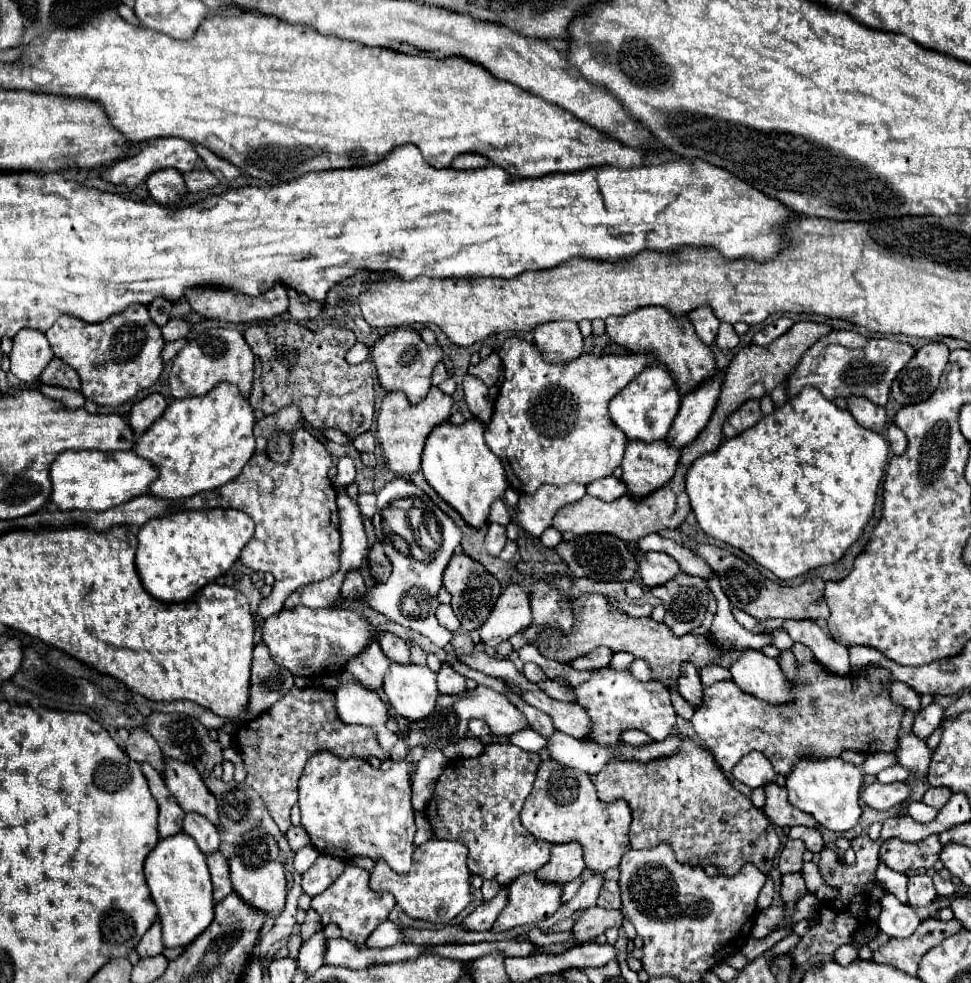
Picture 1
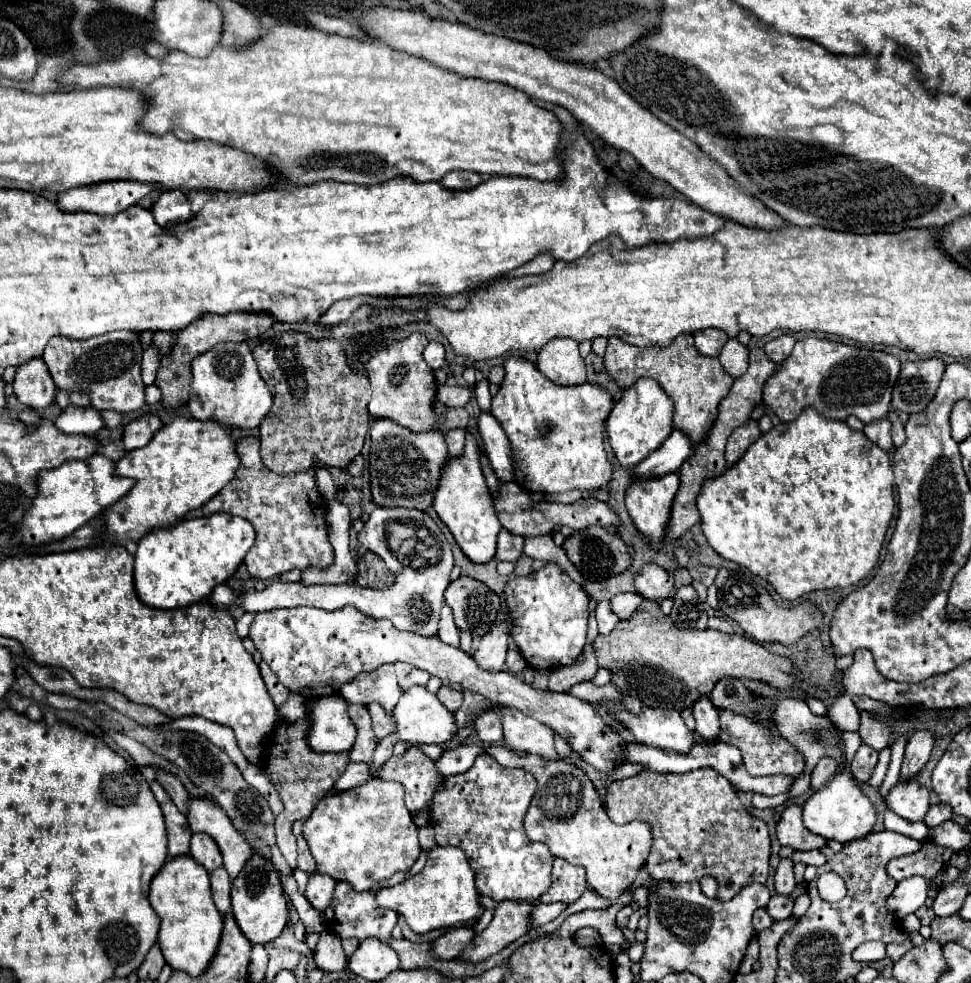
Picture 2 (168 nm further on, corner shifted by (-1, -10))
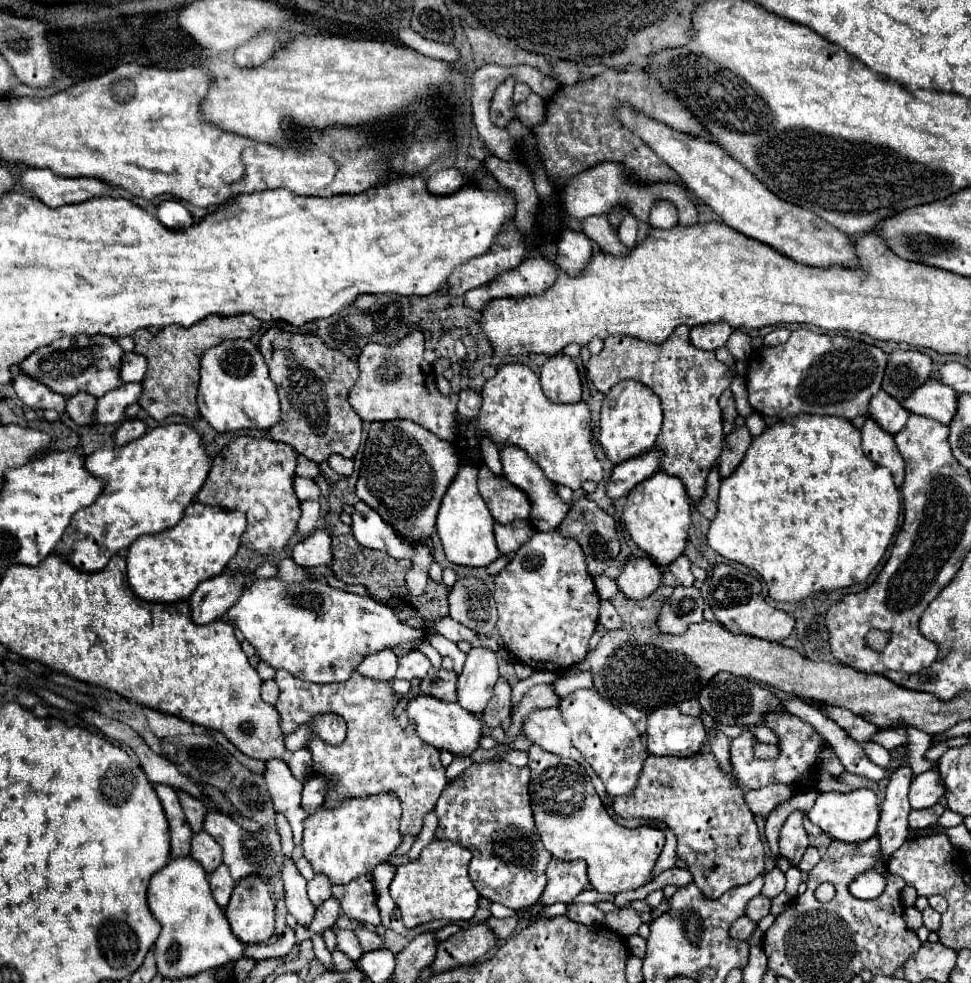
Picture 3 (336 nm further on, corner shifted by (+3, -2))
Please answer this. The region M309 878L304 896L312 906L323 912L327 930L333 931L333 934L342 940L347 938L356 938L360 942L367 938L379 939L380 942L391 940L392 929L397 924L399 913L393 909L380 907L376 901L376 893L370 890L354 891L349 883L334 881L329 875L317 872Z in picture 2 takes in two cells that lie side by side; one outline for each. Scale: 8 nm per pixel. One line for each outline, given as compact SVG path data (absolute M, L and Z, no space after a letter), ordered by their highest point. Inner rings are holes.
M317 872L309 878L304 896L312 906L323 912L333 899L332 895L337 881L334 881L329 875Z
M345 881L336 882L333 899L327 909L323 911L327 930L333 931L342 940L347 938L356 938L360 942L363 939L375 938L380 942L389 942L391 940L392 929L397 924L399 913L393 909L380 907L376 901L376 893L370 890L357 892Z

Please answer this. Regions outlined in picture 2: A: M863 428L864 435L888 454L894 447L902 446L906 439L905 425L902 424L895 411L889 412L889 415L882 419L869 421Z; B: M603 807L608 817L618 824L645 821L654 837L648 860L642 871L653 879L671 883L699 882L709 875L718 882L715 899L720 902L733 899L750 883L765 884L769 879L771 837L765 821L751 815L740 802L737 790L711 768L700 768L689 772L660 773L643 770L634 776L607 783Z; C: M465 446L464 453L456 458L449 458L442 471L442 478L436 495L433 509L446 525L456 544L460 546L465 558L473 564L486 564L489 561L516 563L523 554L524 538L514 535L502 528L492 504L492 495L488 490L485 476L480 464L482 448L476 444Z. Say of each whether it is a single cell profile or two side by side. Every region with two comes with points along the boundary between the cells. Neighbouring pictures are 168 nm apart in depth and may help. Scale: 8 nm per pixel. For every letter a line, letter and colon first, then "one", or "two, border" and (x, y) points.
A: two, border (887, 417), (890, 423), (890, 438), (894, 446)
B: one
C: two, border (503, 528), (496, 536), (495, 559)

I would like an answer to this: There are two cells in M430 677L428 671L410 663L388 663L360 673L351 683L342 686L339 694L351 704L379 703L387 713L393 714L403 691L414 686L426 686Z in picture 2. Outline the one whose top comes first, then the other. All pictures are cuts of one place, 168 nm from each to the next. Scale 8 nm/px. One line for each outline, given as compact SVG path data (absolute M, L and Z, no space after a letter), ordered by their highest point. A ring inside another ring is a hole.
M396 662L395 673L397 682L403 691L408 691L414 686L426 686L431 677L428 671L420 670L404 662Z
M384 664L373 671L360 673L351 683L344 684L339 694L351 704L379 703L387 713L393 709L403 693L397 682L395 664Z

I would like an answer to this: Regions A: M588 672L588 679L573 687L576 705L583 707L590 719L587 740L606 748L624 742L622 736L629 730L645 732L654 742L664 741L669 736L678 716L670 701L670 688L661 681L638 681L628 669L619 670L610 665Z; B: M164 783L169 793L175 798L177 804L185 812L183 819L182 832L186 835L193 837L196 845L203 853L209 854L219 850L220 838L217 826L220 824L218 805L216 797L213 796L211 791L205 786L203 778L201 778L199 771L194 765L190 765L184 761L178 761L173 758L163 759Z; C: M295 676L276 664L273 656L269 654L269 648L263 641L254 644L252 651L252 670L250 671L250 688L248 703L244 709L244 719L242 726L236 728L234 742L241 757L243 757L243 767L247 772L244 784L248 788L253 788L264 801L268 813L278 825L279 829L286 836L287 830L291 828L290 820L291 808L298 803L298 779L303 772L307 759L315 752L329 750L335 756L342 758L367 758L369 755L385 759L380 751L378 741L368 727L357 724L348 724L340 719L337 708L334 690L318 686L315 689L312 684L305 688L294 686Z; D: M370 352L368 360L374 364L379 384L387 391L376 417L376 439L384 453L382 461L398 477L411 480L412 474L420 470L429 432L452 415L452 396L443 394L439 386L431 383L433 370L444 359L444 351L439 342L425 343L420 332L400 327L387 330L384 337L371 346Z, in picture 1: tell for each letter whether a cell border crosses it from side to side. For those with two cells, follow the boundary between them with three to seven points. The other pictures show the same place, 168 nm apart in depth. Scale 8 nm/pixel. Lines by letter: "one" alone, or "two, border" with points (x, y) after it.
A: one
B: two, border (186, 812), (193, 811), (203, 814), (216, 826)
C: two, border (294, 686), (265, 711), (245, 721)
D: two, border (431, 385), (426, 395), (417, 403), (411, 403), (399, 390), (387, 392)

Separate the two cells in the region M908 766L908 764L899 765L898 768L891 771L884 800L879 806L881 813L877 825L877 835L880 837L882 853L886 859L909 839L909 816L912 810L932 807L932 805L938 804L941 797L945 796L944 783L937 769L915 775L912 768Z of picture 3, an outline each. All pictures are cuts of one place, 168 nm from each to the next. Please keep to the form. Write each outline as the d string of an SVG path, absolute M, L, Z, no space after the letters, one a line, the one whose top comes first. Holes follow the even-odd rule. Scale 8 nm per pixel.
M899 765L888 777L888 787L881 809L877 835L880 837L882 853L889 858L909 839L909 816L912 812L909 802L909 788L915 776L909 765Z
M932 769L912 778L909 788L909 802L912 810L924 809L938 804L945 796L945 787L939 771Z

